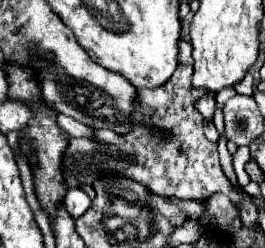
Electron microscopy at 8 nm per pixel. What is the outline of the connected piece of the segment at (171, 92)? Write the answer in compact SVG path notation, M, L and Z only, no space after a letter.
M179 43L179 67L171 81L157 89L139 91L137 109L133 113L133 131L123 137L121 147L101 147L89 139L71 139L63 157L63 175L67 187L91 185L97 177L123 175L141 181L151 193L177 199L205 201L215 193L225 193L237 207L243 203L243 193L235 189L223 175L217 143L205 139L203 117L193 109L193 101L203 93L191 87L193 55L191 43Z

